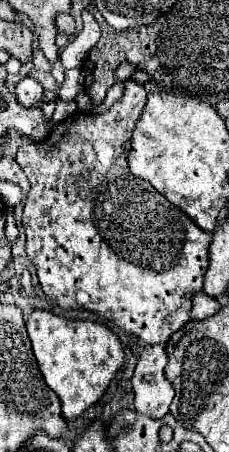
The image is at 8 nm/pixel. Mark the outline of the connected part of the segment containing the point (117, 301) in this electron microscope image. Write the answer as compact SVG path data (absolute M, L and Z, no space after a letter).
M126 80L122 98L116 100L110 110L106 110L104 114L96 114L96 116L94 114L76 114L76 116L66 118L64 122L54 124L48 138L44 138L40 142L24 142L18 150L18 154L16 154L16 162L22 166L22 170L26 172L28 180L30 180L30 186L32 186L28 196L26 196L22 226L24 226L24 232L26 232L26 252L30 256L30 262L36 268L36 274L38 274L38 280L40 280L44 294L50 300L54 300L58 306L62 306L64 310L84 308L84 310L98 312L104 318L112 320L120 330L128 332L132 336L138 336L146 344L166 344L168 338L190 320L192 296L204 284L204 270L208 268L208 246L212 242L212 234L198 228L184 212L180 212L174 204L170 204L146 180L140 180L140 178L136 178L134 174L128 172L126 156L128 156L130 138L132 138L132 128L136 124L136 118L140 118L140 110L144 108L144 102L146 102L144 86L134 82L134 80Z

